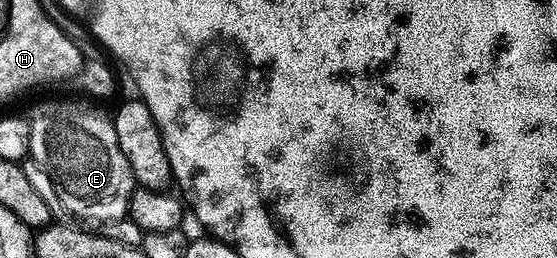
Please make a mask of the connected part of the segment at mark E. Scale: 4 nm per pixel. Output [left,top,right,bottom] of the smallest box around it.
[29,101,135,224]

